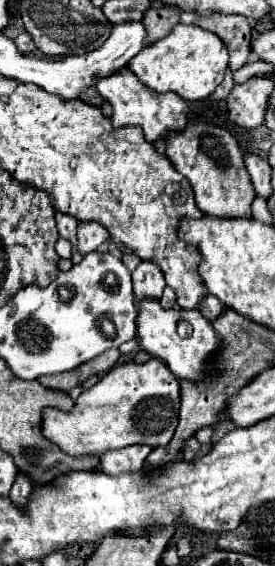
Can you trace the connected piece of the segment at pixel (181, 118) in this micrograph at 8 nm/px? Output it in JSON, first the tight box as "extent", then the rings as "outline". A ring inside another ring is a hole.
{"extent":[94,66,188,142],"outline":[[[124,66],[122,70],[110,76],[96,78],[94,88],[104,100],[110,102],[112,124],[114,126],[140,126],[148,142],[164,138],[168,130],[182,130],[188,122],[188,102],[182,102],[178,94],[156,94],[154,90],[144,86],[140,78],[128,66]]]}

